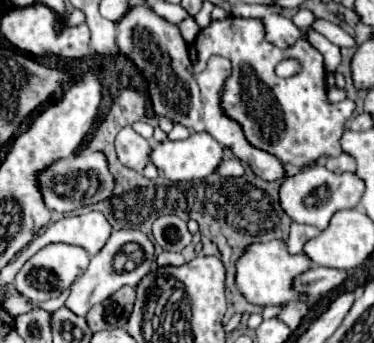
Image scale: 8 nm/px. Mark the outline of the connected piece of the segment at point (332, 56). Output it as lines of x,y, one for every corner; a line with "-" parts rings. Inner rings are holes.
308,29
308,35
306,39
324,55
324,65
326,65
326,71
332,73
336,71
336,67
340,65
340,47
336,47
334,43
330,43
324,35
320,35
318,31
314,29

